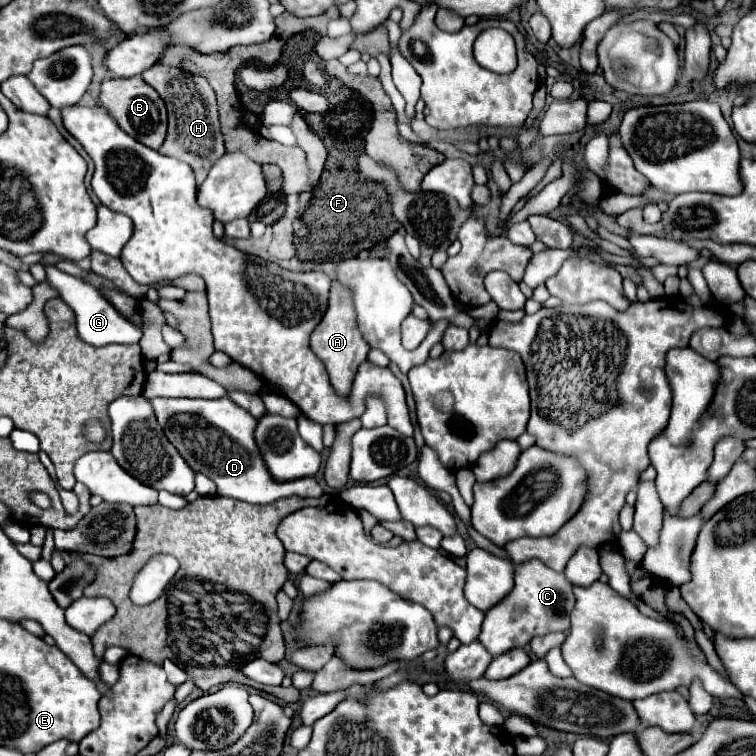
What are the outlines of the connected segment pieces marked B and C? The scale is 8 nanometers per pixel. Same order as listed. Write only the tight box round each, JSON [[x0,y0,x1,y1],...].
[[99,77,167,149],[479,559,575,655]]

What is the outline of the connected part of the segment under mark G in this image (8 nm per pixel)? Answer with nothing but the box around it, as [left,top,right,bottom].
[45,265,141,347]

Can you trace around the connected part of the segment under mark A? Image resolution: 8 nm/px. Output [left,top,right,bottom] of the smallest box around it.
[311,283,369,397]

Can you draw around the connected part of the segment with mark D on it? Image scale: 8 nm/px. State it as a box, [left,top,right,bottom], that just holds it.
[149,397,323,505]

